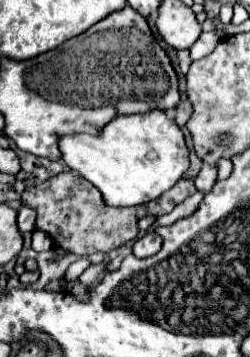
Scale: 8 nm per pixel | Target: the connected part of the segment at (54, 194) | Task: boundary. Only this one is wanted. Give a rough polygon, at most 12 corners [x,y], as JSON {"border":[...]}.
{"border":[[75,171],[23,193],[35,229],[79,257],[133,239],[133,217],[165,215],[195,193],[181,179],[157,201],[109,207]]}

